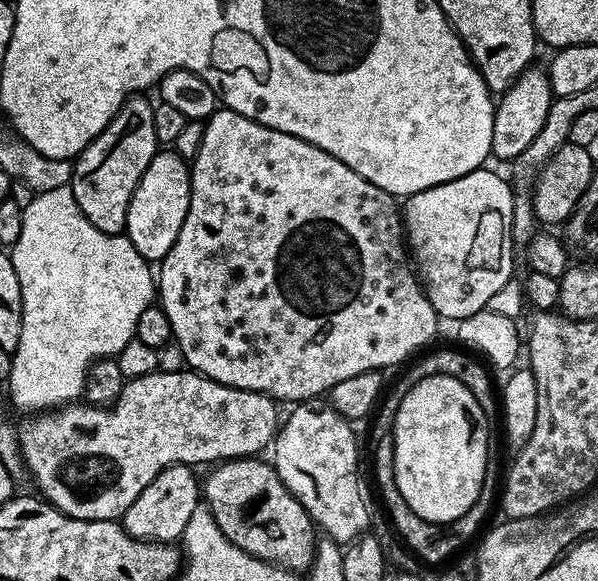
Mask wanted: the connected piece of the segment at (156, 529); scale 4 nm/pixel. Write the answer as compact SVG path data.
M170 465L162 469L160 475L136 495L136 503L120 518L128 536L140 541L177 542L184 527L188 527L188 519L192 519L200 507L200 481L194 478L194 473L189 465Z

